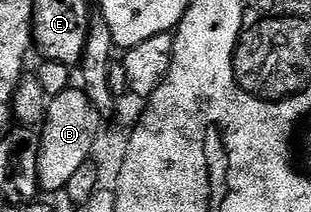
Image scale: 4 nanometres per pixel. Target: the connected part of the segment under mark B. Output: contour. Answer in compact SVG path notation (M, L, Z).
M68 89L54 96L47 110L47 119L44 121L39 137L39 186L44 192L62 192L69 185L73 173L81 169L91 159L91 150L97 141L101 126L101 113L89 101L89 97L82 89Z

